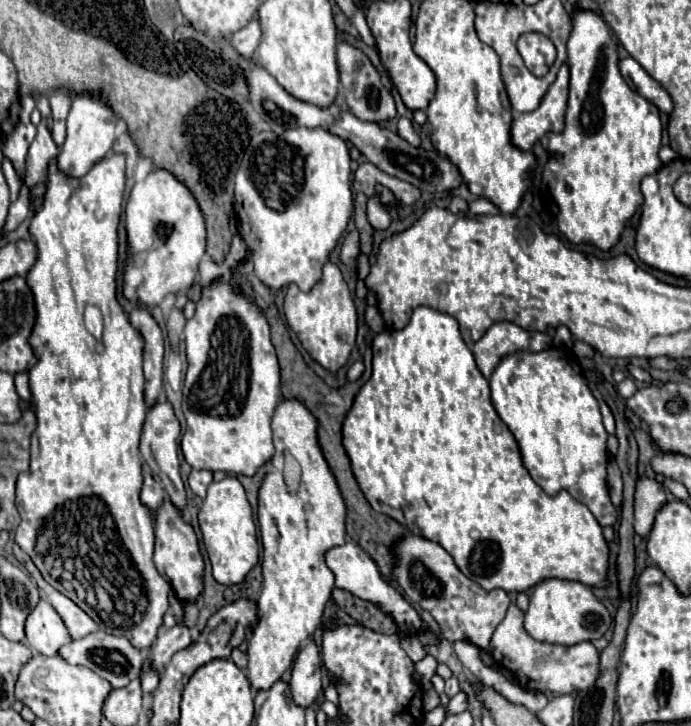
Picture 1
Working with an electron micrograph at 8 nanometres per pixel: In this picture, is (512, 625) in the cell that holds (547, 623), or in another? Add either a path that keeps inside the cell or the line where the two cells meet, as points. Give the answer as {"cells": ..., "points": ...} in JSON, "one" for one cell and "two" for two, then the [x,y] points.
{"cells":"two","points":[[525,612],[523,616],[524,627],[528,635],[540,643],[571,647],[578,643],[592,642]]}

